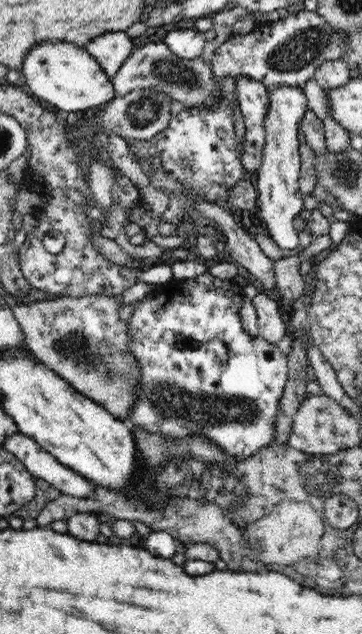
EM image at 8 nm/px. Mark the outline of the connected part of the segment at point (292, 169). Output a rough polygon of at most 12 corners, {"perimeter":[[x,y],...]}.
{"perimeter":[[301,87],[267,88],[257,210],[282,250],[300,246]]}

